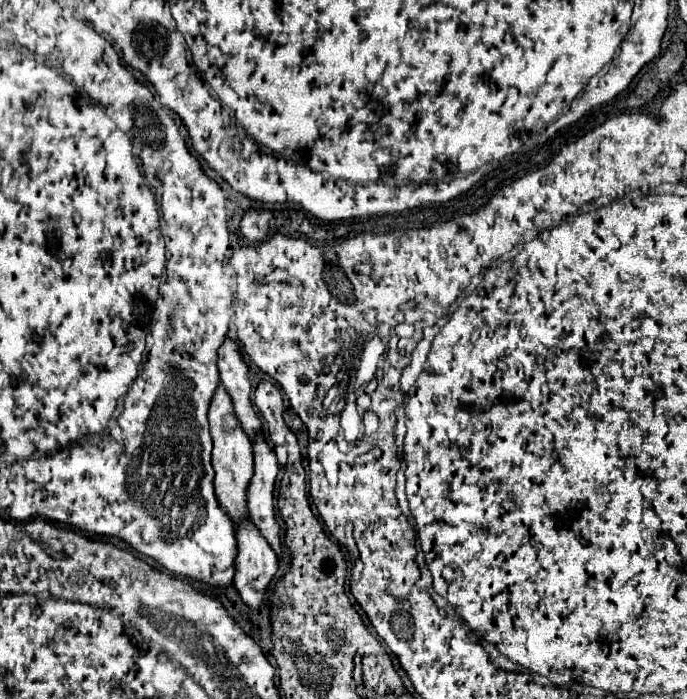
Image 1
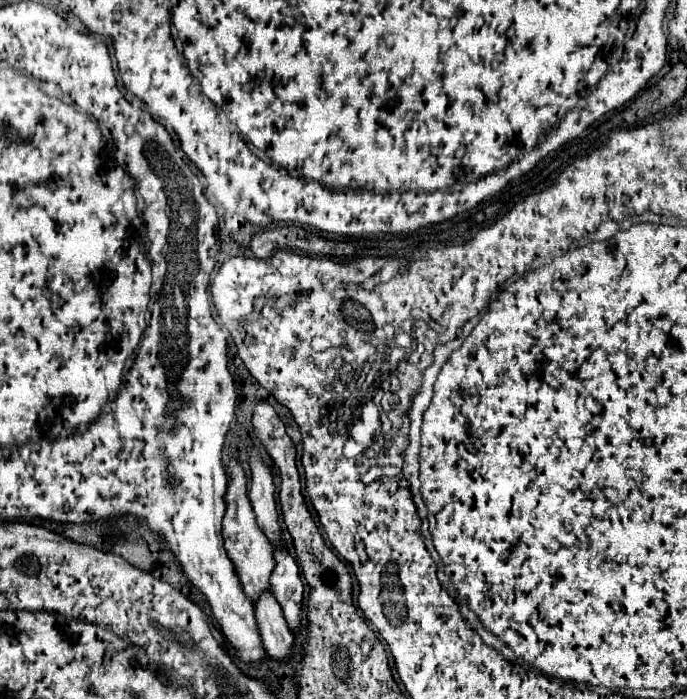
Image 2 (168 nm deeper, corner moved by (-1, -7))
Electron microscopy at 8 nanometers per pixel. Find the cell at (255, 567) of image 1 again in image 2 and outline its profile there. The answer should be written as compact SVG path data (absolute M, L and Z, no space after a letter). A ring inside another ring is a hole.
M270 589L266 593L260 593L252 605L266 653L272 655L274 659L288 657L292 647L292 633L288 629L282 607L274 593Z

